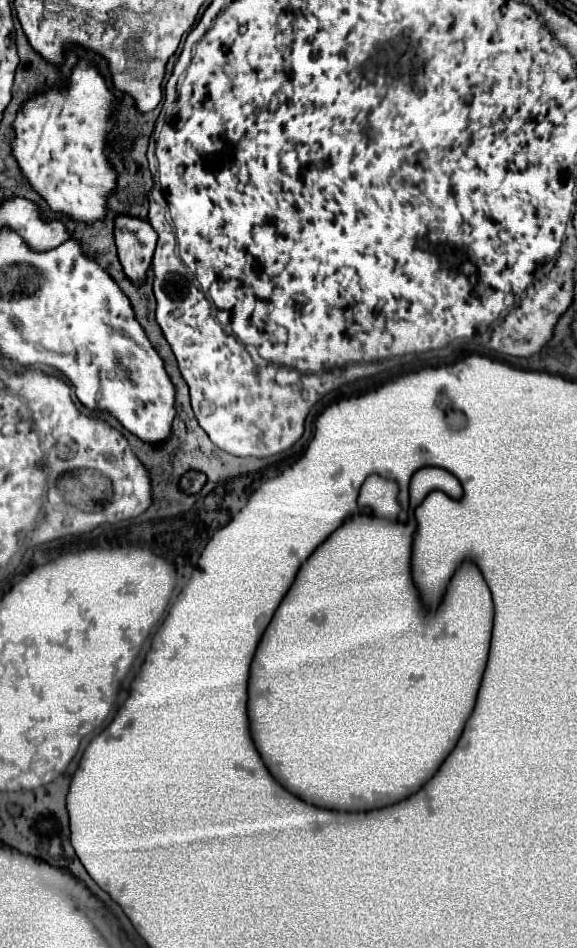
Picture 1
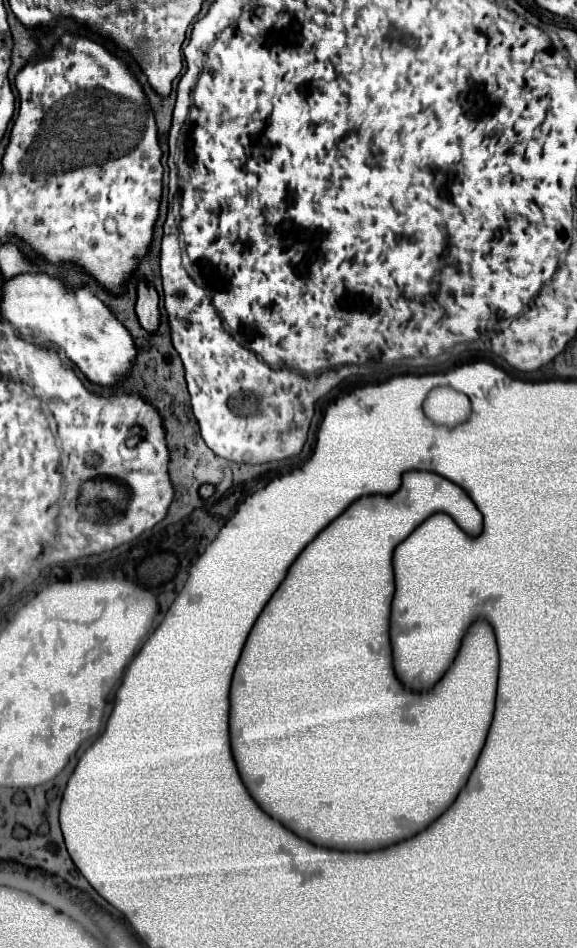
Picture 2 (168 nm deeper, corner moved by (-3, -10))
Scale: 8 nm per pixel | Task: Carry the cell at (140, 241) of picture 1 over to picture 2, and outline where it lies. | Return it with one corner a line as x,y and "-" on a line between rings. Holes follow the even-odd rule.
139,283
137,285
137,317
141,327
145,327
147,333
155,333
159,329
161,313
159,313
159,295
153,285

